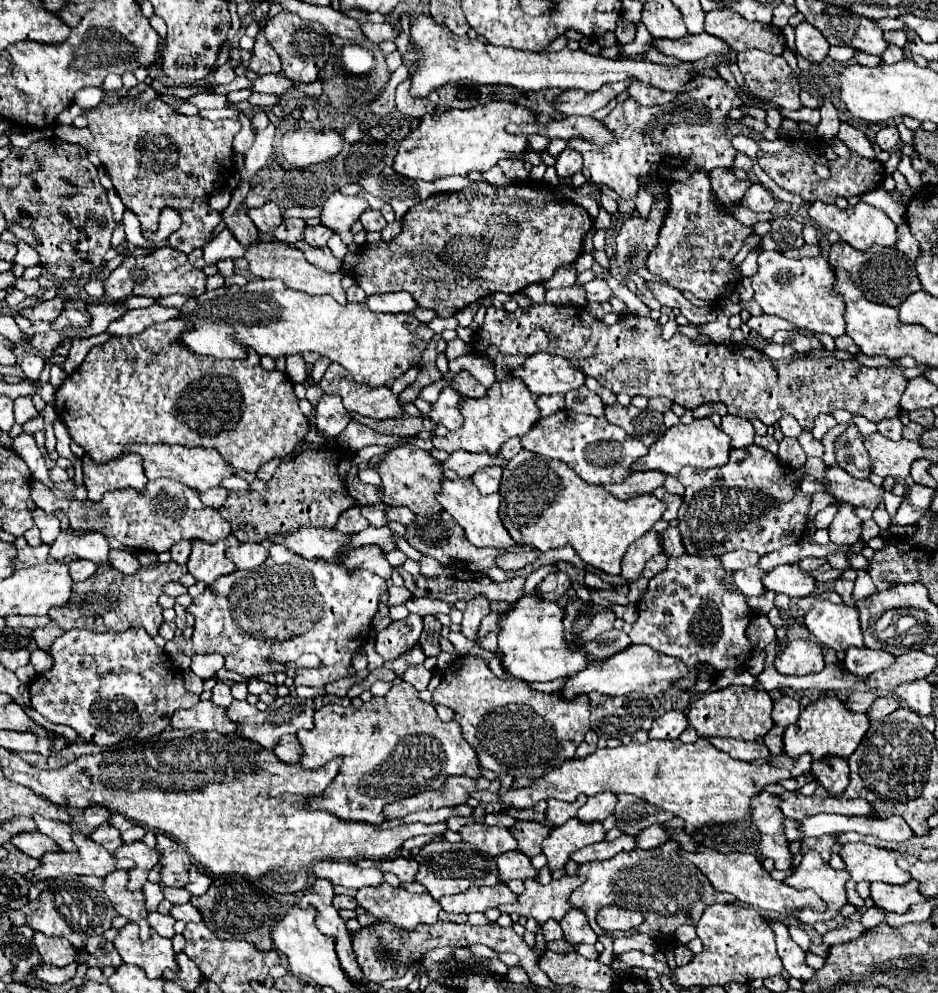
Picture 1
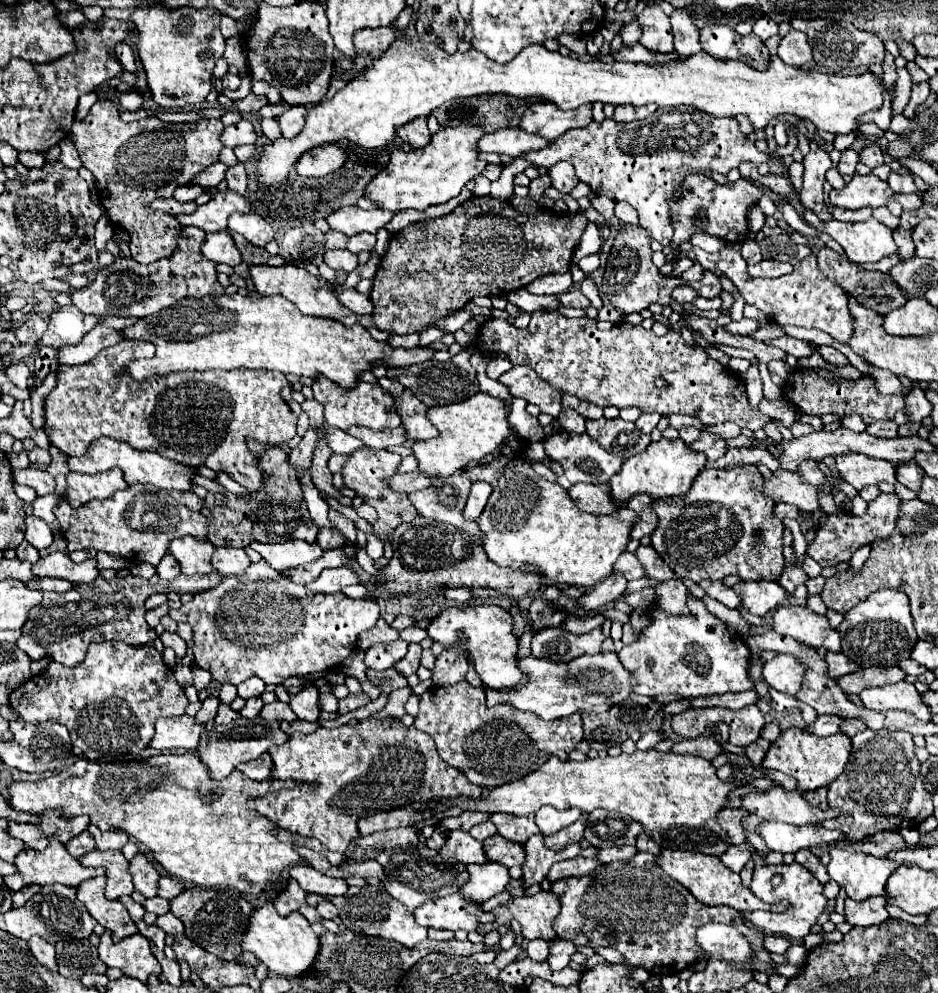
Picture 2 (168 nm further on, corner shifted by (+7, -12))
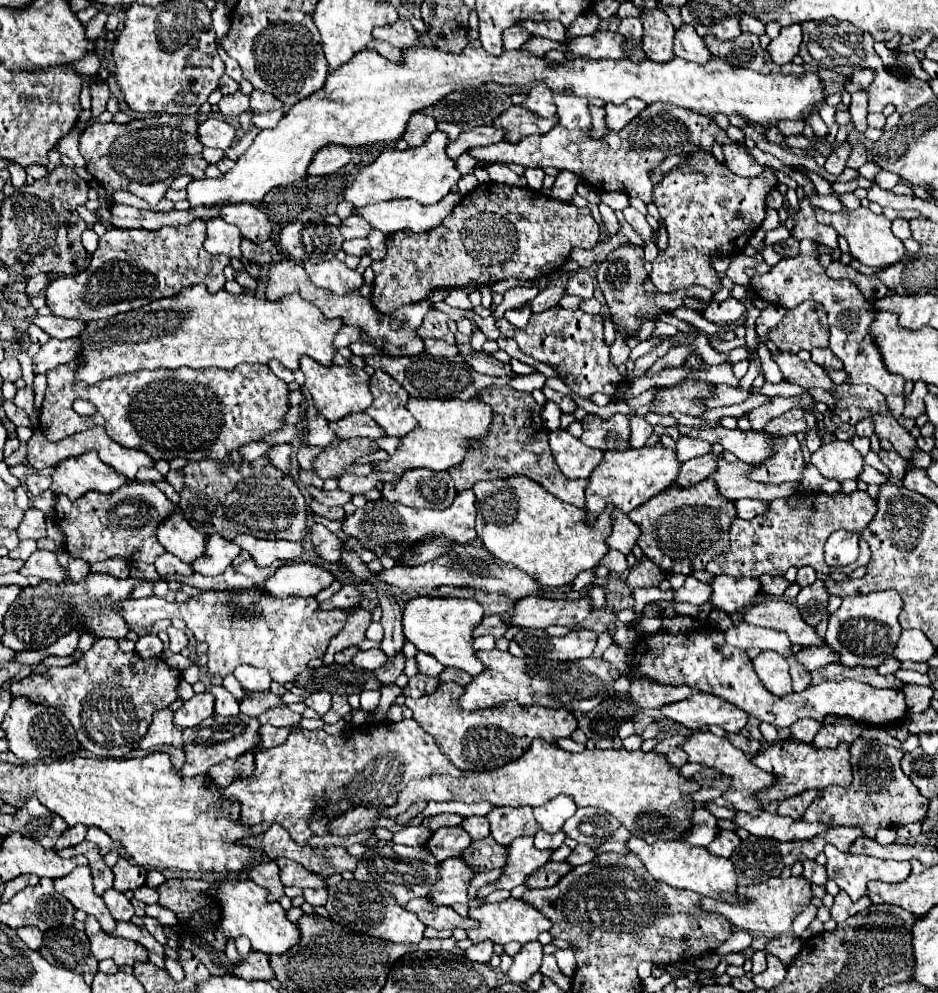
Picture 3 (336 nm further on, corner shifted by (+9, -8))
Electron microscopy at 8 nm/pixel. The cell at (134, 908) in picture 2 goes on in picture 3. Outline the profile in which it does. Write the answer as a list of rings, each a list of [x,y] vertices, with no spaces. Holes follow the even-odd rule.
[[[109,889],[103,893],[103,901],[107,903],[111,915],[117,919],[117,921],[131,921],[131,917],[135,915],[133,911],[133,905],[129,903],[129,899],[117,891],[117,889]]]

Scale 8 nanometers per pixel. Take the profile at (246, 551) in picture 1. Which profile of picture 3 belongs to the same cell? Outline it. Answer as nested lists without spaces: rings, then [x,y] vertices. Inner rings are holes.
[[[211,535],[207,539],[205,557],[199,559],[199,563],[193,563],[193,571],[201,575],[219,575],[233,563],[239,553],[241,547],[233,541],[227,541],[223,535]]]

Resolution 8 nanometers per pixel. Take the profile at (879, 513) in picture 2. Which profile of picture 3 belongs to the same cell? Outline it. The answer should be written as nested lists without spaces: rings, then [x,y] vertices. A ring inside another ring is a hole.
[[[857,489],[853,495],[837,493],[813,493],[807,495],[805,501],[797,507],[789,507],[785,499],[775,499],[769,505],[769,511],[757,515],[749,521],[735,519],[731,523],[731,547],[727,553],[713,559],[705,569],[713,575],[731,575],[731,577],[761,577],[761,575],[785,575],[789,567],[803,567],[811,565],[819,573],[845,573],[849,575],[853,569],[867,565],[869,561],[869,547],[865,541],[859,541],[861,553],[859,559],[847,567],[829,567],[823,559],[823,545],[827,537],[837,531],[863,531],[877,513],[877,499],[873,499],[867,491]]]

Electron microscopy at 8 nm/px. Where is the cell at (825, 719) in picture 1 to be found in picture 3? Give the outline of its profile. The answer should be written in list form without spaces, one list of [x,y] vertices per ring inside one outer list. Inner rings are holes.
[[[787,739],[787,741],[775,741],[771,747],[767,747],[765,751],[759,751],[753,757],[753,763],[769,773],[775,773],[779,777],[779,781],[769,787],[763,789],[759,799],[763,803],[769,801],[783,801],[789,799],[793,795],[799,795],[807,789],[825,789],[827,785],[841,785],[841,787],[849,787],[851,785],[851,765],[849,765],[849,743],[839,743],[839,747],[835,749],[817,749],[811,743],[801,743],[795,739]]]

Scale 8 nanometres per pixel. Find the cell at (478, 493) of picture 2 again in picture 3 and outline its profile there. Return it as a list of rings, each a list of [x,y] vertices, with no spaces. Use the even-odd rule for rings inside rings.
[[[473,489],[461,491],[453,505],[439,511],[439,509],[415,509],[415,507],[405,507],[399,503],[389,503],[385,499],[379,501],[369,501],[363,509],[357,509],[353,515],[345,517],[343,529],[347,535],[357,537],[367,549],[375,551],[377,555],[389,553],[393,559],[401,555],[405,547],[409,547],[415,541],[425,541],[425,537],[433,535],[443,535],[447,539],[453,539],[457,543],[467,543],[475,539],[475,493]]]

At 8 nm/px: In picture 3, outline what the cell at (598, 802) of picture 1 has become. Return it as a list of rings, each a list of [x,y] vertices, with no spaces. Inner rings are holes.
[[[539,829],[537,835],[535,835],[535,847],[537,849],[557,849],[557,847],[563,845],[563,841],[565,841],[563,831],[557,831],[555,835],[549,835],[549,833]]]

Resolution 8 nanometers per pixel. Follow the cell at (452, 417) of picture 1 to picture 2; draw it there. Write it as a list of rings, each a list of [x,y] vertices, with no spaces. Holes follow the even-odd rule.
[[[403,389],[403,393],[393,399],[393,403],[409,439],[421,441],[421,439],[437,437],[437,429],[425,417],[427,405],[423,405],[409,389]]]

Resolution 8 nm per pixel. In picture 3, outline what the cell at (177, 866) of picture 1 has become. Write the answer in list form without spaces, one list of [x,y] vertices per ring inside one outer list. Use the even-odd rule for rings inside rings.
[[[119,859],[117,865],[113,867],[115,873],[115,889],[125,893],[125,891],[135,891],[145,885],[147,879],[147,869],[139,867],[137,863],[131,863],[129,859]]]

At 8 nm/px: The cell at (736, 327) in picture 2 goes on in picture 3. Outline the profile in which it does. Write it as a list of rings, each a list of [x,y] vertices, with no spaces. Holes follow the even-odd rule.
[[[729,297],[727,301],[723,301],[723,303],[719,303],[719,305],[717,305],[717,303],[711,303],[711,305],[705,309],[703,317],[705,317],[707,321],[719,325],[719,327],[729,327],[729,325],[733,325],[737,319],[741,319],[743,313],[745,313],[745,307],[743,307],[735,297]]]

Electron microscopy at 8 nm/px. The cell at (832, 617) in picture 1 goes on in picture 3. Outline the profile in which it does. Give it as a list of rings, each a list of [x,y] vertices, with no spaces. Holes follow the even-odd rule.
[[[765,599],[743,615],[745,623],[759,625],[759,627],[771,627],[777,631],[785,631],[793,645],[809,647],[809,645],[825,645],[825,639],[817,635],[815,627],[809,625],[801,613],[797,611],[795,603],[783,601],[783,599]]]

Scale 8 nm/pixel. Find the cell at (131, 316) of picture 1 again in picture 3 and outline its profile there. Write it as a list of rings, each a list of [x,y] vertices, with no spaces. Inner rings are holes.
[[[79,337],[69,339],[49,339],[45,345],[41,345],[39,353],[33,359],[35,373],[45,373],[57,365],[77,361],[81,355],[83,343]]]

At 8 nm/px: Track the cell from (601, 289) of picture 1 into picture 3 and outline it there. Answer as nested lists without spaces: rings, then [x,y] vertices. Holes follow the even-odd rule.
[[[549,285],[549,287],[541,289],[541,293],[531,301],[531,309],[533,309],[533,313],[547,311],[551,307],[557,307],[563,297],[565,297],[565,289],[561,285]]]

